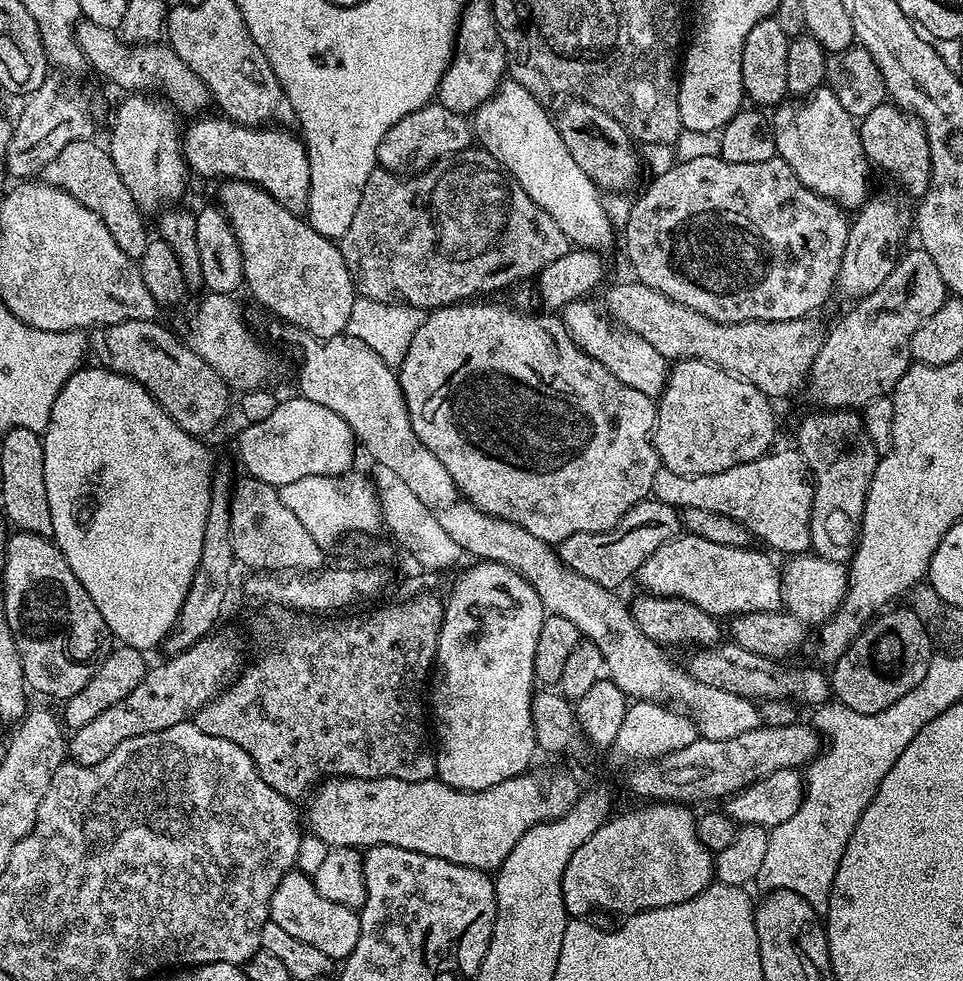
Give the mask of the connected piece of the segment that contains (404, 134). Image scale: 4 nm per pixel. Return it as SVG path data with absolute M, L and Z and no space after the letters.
M433 102L406 114L382 138L376 151L376 162L388 172L397 174L415 174L432 167L441 156L449 152L461 152L473 143L474 133L467 115L448 110L439 102Z

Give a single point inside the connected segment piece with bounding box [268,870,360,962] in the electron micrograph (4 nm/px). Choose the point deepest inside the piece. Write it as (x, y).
(295, 905)

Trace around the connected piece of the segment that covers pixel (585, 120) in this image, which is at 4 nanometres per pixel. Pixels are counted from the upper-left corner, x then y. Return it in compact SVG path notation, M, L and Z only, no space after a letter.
M569 99L560 108L560 113L555 113L554 119L558 134L562 134L562 142L566 142L566 150L586 170L586 174L596 183L597 188L607 190L610 194L627 193L627 188L636 184L640 176L642 160L636 157L634 141L628 132L610 114L598 110L581 100Z

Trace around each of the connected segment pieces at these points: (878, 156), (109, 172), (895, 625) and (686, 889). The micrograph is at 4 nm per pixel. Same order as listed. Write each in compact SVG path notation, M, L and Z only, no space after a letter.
M891 102L874 106L870 114L862 117L858 124L862 150L866 154L869 165L889 172L913 198L923 196L930 182L930 146L926 138L926 130L920 125L917 116L896 107Z
M95 139L75 140L66 146L50 162L46 162L42 169L43 183L66 190L82 206L94 210L102 222L110 230L114 242L131 260L139 261L142 254L146 254L146 246L150 239L148 228L144 225L145 215L134 202L130 190L126 190L126 182L118 174L118 170L112 161L112 155L108 153L103 143L95 144Z
M895 608L888 610L893 612L885 611L880 614L885 616L877 615L865 624L848 650L831 665L830 688L835 699L858 714L878 714L886 710L886 706L898 702L902 694L926 678L926 666L930 666L932 661L933 637L921 613L911 612L908 608Z
M644 802L633 812L613 815L578 850L562 874L562 902L572 918L584 918L595 908L604 912L635 914L651 908L674 906L702 894L714 880L714 856L698 838L696 816L680 802Z

